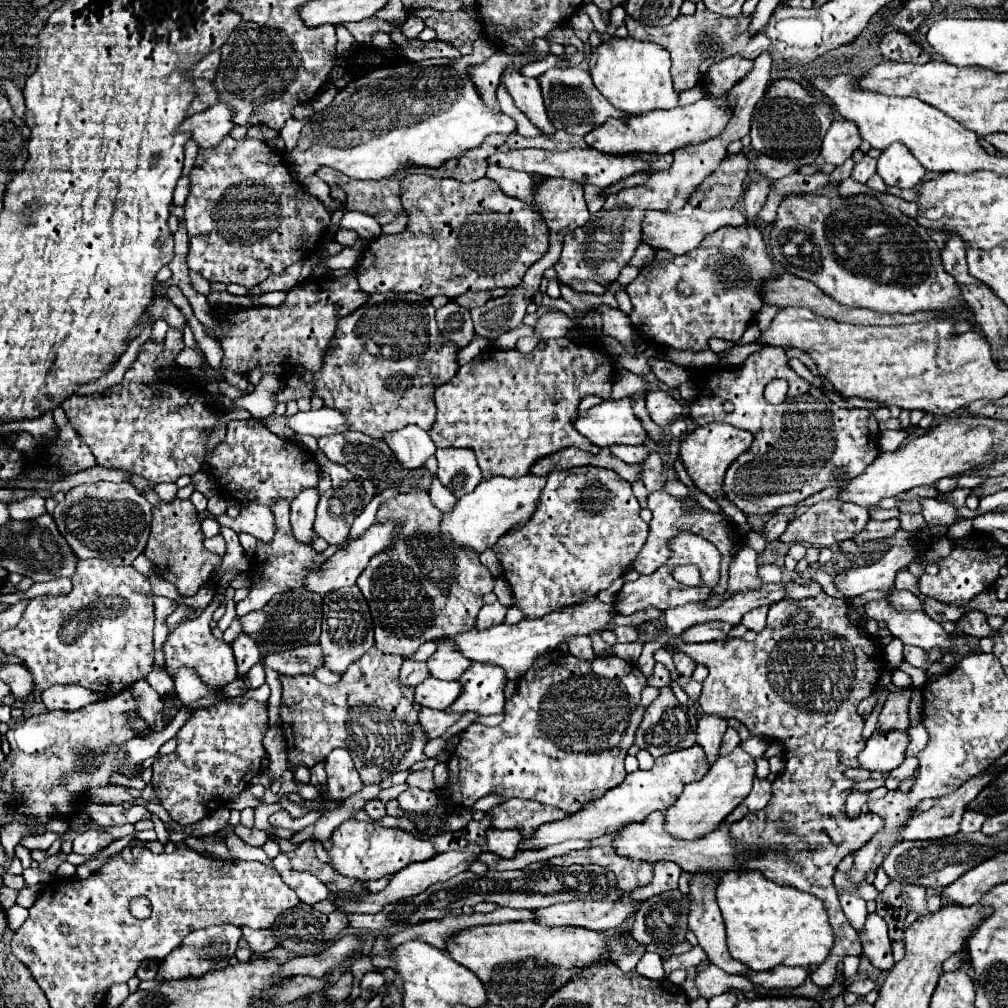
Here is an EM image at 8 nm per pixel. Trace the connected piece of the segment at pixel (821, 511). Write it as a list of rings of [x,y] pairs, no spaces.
[[[826,500],[826,502],[818,502],[812,504],[802,516],[794,518],[786,532],[780,536],[782,542],[806,542],[810,546],[816,548],[832,548],[844,540],[854,538],[870,520],[868,516],[868,508],[864,506],[856,506],[852,502],[844,502],[844,500]]]

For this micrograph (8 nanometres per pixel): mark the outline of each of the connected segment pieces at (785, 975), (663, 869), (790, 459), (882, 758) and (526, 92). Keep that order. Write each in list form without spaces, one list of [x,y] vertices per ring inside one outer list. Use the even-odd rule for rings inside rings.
[[[776,966],[774,970],[768,972],[748,972],[746,978],[752,980],[756,986],[764,986],[764,988],[796,988],[800,984],[804,984],[804,980],[810,974],[806,972],[806,968],[800,966]]]
[[[660,860],[654,864],[654,880],[644,886],[644,888],[638,888],[634,892],[630,892],[630,896],[638,902],[654,896],[654,894],[660,894],[664,890],[674,890],[678,888],[678,876],[680,876],[682,868],[676,864],[676,862],[670,862],[670,860]]]
[[[766,346],[760,352],[754,352],[744,364],[740,366],[710,366],[704,370],[694,370],[694,384],[700,392],[700,396],[692,402],[690,416],[694,418],[696,426],[708,424],[708,422],[730,422],[736,428],[750,430],[754,434],[752,446],[738,456],[726,470],[724,476],[724,494],[730,502],[734,502],[744,514],[770,514],[782,506],[798,506],[812,494],[824,490],[826,486],[836,486],[838,480],[832,480],[832,468],[844,468],[846,478],[840,482],[846,482],[848,478],[860,476],[872,460],[878,456],[878,438],[880,428],[874,418],[874,410],[882,404],[876,404],[874,400],[864,400],[868,408],[840,408],[834,404],[820,388],[812,386],[804,378],[800,378],[790,366],[788,358],[782,348]],[[774,378],[786,378],[788,380],[788,396],[782,404],[774,406],[768,404],[764,398],[764,386]],[[724,402],[734,404],[734,412],[724,412]]]
[[[886,732],[886,734],[872,734],[866,742],[866,748],[858,756],[860,768],[868,772],[888,774],[890,770],[898,768],[904,762],[904,750],[908,746],[906,732]]]
[[[504,70],[500,76],[500,84],[506,88],[506,92],[512,96],[514,104],[546,134],[554,134],[554,126],[550,124],[546,116],[546,108],[540,94],[540,84],[536,78],[526,78],[520,72]]]

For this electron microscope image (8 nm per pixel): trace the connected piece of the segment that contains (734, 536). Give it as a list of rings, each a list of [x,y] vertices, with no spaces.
[[[658,490],[658,492],[650,492],[648,494],[648,508],[652,510],[652,522],[650,522],[650,534],[648,534],[648,540],[644,544],[644,548],[640,550],[640,554],[636,556],[632,568],[638,570],[640,574],[652,574],[656,570],[658,564],[666,564],[666,560],[672,556],[672,550],[668,548],[668,542],[678,536],[680,532],[692,532],[692,534],[700,534],[704,540],[712,542],[720,556],[722,556],[722,562],[720,562],[720,582],[712,588],[712,596],[716,594],[722,594],[726,590],[726,582],[728,582],[728,566],[730,562],[736,558],[736,554],[724,554],[724,548],[736,548],[736,552],[740,552],[740,546],[744,546],[744,538],[740,534],[740,530],[736,528],[734,522],[730,522],[726,516],[722,514],[714,514],[706,508],[702,508],[692,496],[686,496],[684,500],[678,500],[670,494],[666,494],[664,490]]]

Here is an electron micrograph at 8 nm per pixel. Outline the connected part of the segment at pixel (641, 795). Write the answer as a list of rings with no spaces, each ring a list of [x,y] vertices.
[[[694,744],[688,750],[680,750],[680,752],[672,752],[668,756],[656,758],[652,770],[648,770],[648,772],[638,770],[638,772],[628,774],[624,778],[624,784],[618,784],[616,788],[612,788],[612,792],[606,792],[600,800],[594,800],[592,804],[584,806],[580,812],[572,814],[570,818],[542,824],[538,828],[538,832],[534,834],[534,838],[526,842],[526,846],[528,848],[546,848],[550,844],[558,844],[558,842],[564,842],[570,838],[592,840],[592,838],[600,838],[602,834],[608,834],[608,832],[618,832],[626,824],[640,822],[656,810],[664,812],[668,806],[672,806],[676,802],[684,784],[700,780],[706,772],[708,772],[706,754],[698,744]]]

